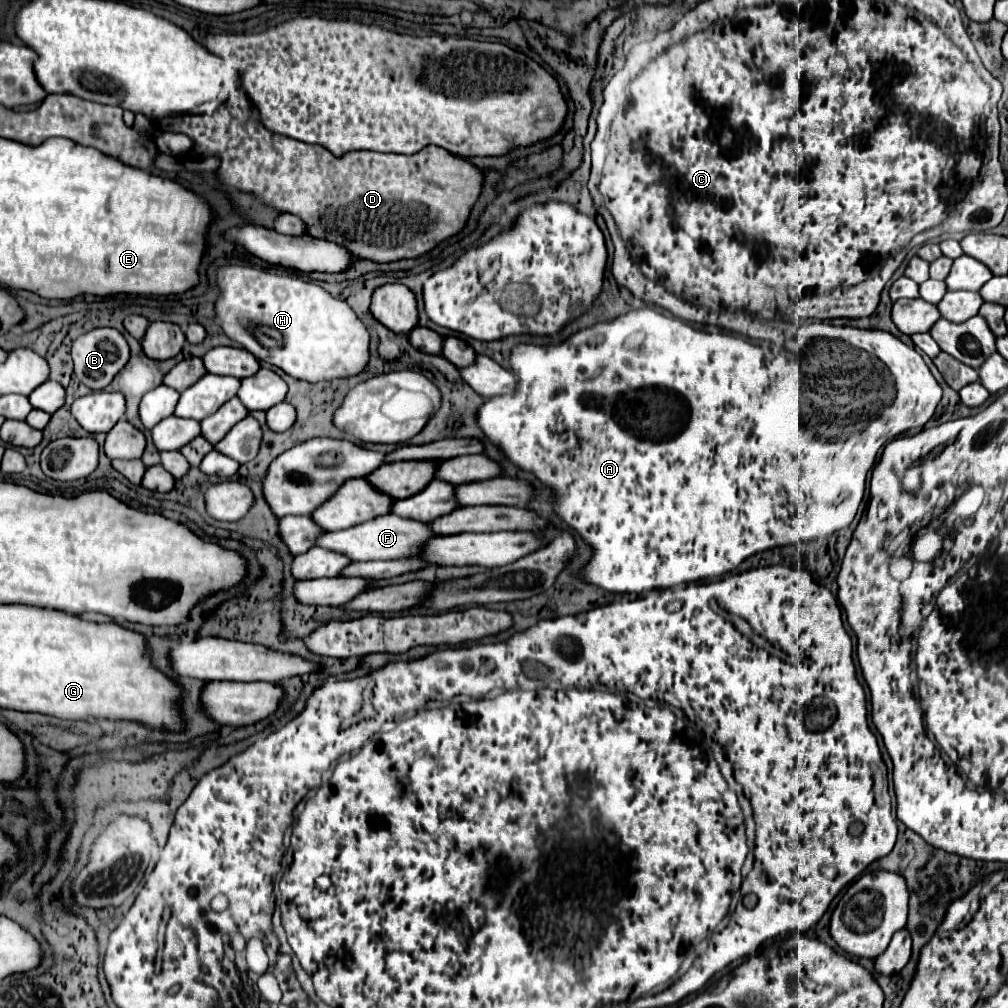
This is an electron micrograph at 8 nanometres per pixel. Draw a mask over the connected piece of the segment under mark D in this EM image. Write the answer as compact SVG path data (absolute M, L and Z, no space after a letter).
M242 89L236 91L212 115L176 115L168 117L164 123L168 131L182 131L190 137L193 148L189 157L199 159L220 155L222 163L216 175L222 183L242 191L254 191L276 209L298 215L306 223L308 235L340 243L360 259L390 263L398 259L416 259L432 251L438 243L464 229L474 203L482 195L484 173L468 159L456 157L442 147L428 145L414 155L352 151L344 157L334 157L320 145L308 145L268 131L260 121L260 113Z

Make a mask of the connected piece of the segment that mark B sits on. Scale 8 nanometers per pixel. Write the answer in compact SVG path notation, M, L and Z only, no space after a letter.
M92 329L80 335L72 345L72 359L74 359L74 373L76 377L90 389L102 391L114 379L114 375L128 363L130 347L124 335L118 329Z

